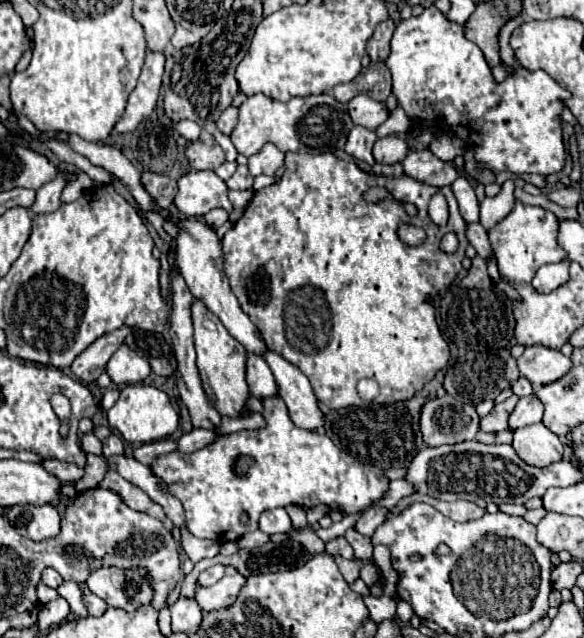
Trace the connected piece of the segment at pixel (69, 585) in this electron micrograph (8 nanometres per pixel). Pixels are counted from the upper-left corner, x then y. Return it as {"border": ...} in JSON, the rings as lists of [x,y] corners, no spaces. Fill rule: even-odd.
{"border":[[[63,582],[57,592],[69,602],[71,606],[71,612],[77,614],[77,616],[87,616],[87,610],[83,606],[83,600],[81,600],[81,588],[75,584],[75,582]]]}

